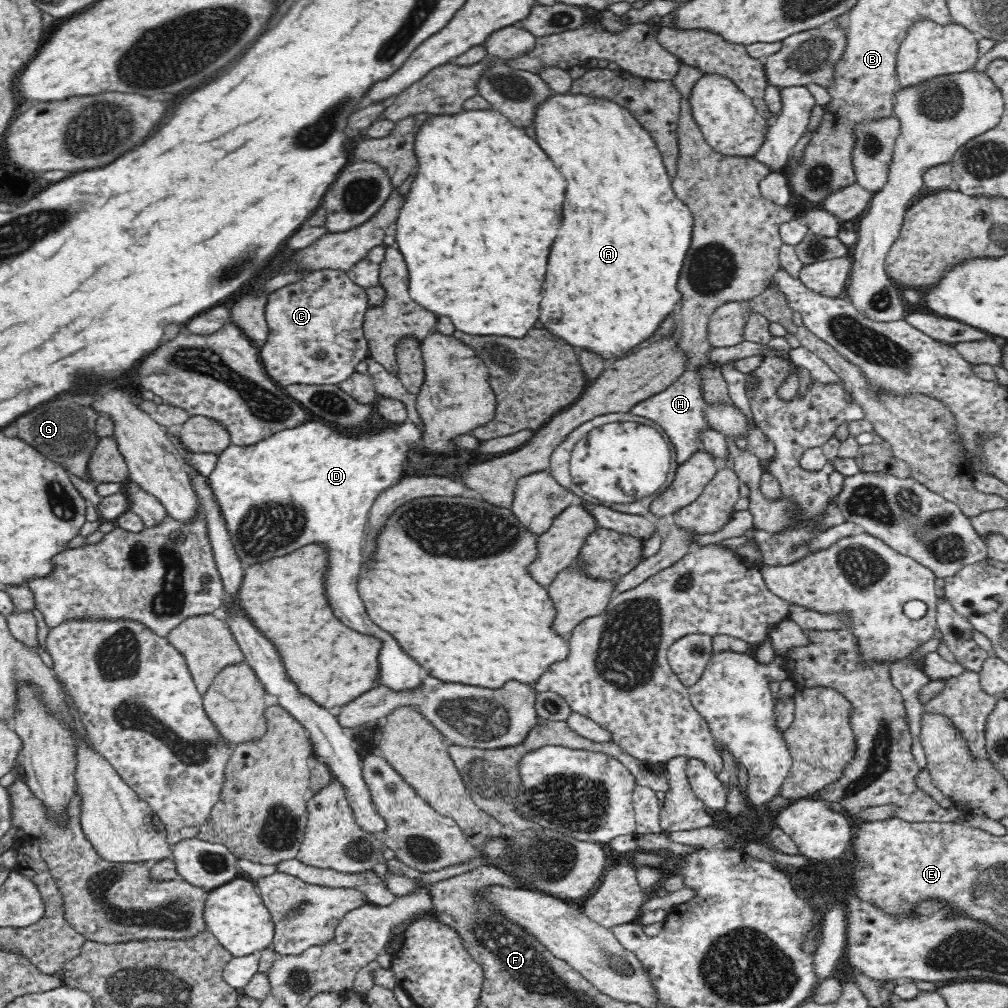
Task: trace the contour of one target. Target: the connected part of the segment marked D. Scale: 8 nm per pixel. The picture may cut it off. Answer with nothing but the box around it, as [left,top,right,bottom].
[207,417,424,692]

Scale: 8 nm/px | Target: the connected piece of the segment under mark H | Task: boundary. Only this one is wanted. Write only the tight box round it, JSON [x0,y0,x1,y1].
[629,371,710,464]

